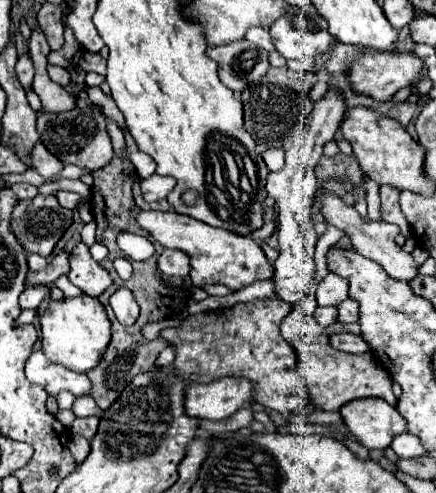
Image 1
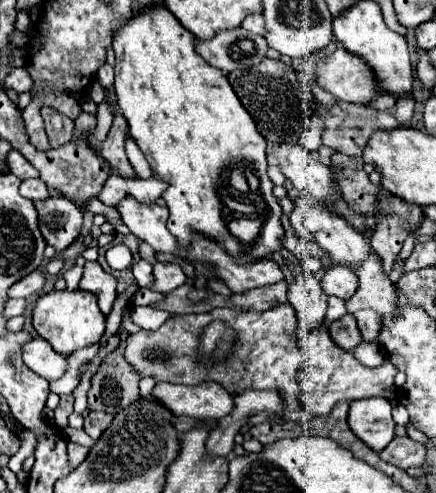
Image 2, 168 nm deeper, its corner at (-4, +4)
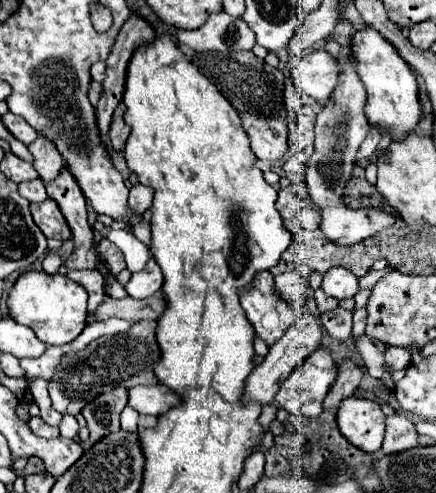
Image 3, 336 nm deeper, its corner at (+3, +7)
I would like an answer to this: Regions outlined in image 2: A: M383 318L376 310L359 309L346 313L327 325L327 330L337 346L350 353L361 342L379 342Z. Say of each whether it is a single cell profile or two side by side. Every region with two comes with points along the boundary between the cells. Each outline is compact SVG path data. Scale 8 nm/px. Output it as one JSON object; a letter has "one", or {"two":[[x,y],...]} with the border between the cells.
{"A":{"two":[[353,313],[352,315],[356,321],[360,338],[363,341]]}}

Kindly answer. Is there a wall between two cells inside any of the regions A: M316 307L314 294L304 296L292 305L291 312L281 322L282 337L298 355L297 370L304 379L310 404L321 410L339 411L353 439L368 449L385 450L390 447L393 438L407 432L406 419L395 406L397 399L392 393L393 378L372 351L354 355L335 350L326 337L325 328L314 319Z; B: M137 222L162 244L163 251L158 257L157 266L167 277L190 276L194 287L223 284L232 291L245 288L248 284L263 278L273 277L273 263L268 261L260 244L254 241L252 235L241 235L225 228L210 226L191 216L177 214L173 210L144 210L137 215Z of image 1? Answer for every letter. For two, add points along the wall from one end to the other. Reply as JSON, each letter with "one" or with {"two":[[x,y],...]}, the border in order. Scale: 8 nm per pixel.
{"A":{"two":[[394,405],[383,398],[369,396],[367,398],[352,399],[346,402],[339,410]]},"B":{"two":[[163,249],[167,247],[181,249],[189,259],[189,275]]}}

